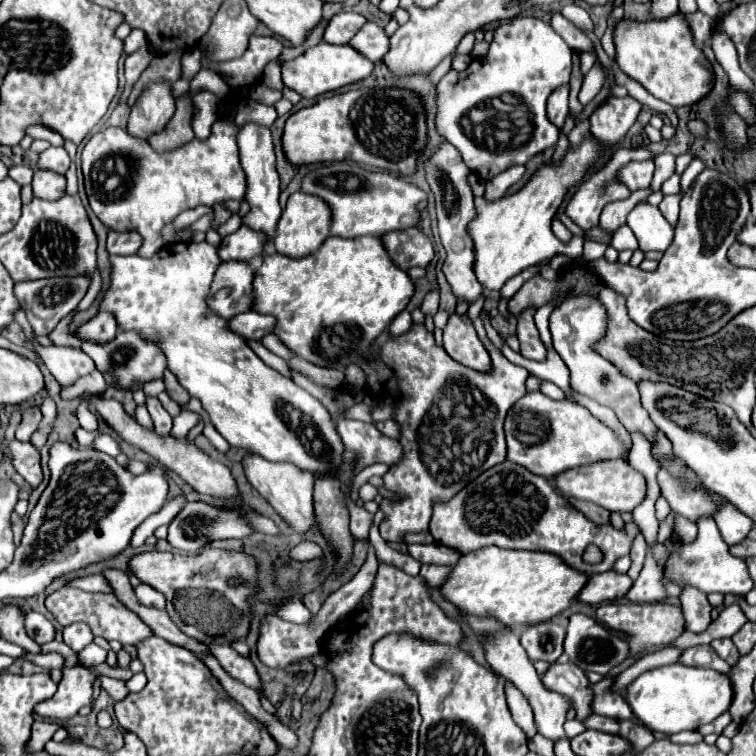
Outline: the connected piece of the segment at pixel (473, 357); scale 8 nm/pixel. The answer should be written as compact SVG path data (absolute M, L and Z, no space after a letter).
M452 314L443 329L443 347L454 360L474 370L490 370L490 356L476 336L468 314Z

